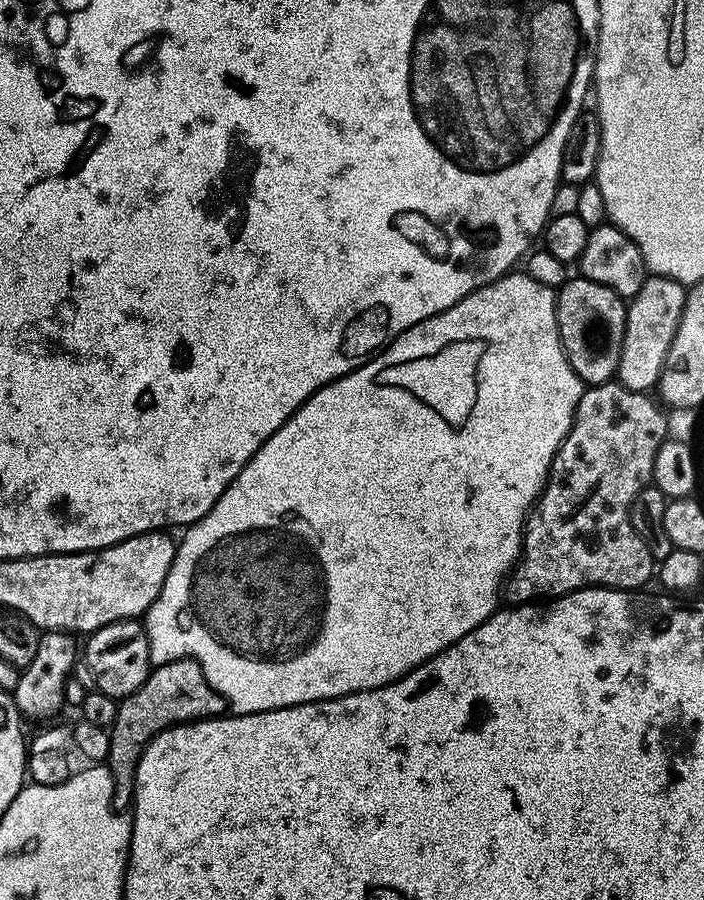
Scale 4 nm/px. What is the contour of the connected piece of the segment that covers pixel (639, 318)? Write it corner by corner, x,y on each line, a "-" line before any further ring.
652,276
646,286
642,286
639,299
628,309
626,338
622,346
618,383
626,390
648,394
657,387
666,366
668,351
670,346
674,346
678,326
686,310
688,293
687,287
676,280
667,280
664,276

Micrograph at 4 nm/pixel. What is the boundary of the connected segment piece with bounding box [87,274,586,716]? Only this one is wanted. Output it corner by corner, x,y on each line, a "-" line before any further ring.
516,275
503,276
498,282
487,284
485,288
479,288
477,292
470,294
462,302
458,302
458,306
454,306
450,310
446,310
442,314
438,314
434,318
406,330
397,340
392,341
387,348
373,356
367,364
363,364
358,371
352,372
349,376
343,376
340,380
335,380
332,384
324,387
321,392
315,392
308,400
308,403
302,405
293,414
290,422
286,422
286,426
282,426
282,430
278,430
278,434
274,434
274,438
270,438
266,442
266,446
262,446
262,450
258,450
258,454
254,454
254,458
244,467
242,474
238,474
238,478
228,487
226,494
222,494
222,498
218,498
214,510
210,510
210,514
206,514
206,518
202,518
198,523
191,525
183,533
183,536
185,535
184,541
182,539
179,541
176,550
176,561
166,578
164,592
160,595
159,602
152,608
150,619
147,621
147,623
149,622
148,632
143,628
143,623
140,620
123,620
93,632
87,637
88,668
92,671
93,678
96,679
95,687
109,697
121,700
147,685
148,675
154,670
154,665
173,664
179,660
197,660
204,667
204,676
208,679
208,684
213,687
216,694
222,695
228,700
231,711
235,715
262,714
263,712
273,712
274,710
313,704
323,700
337,700
350,694
369,692
370,690
378,690
396,684
403,676
410,675
426,662
430,662
436,656
440,656
446,650
453,648
458,642
462,642
462,638
466,638
466,634
478,630
478,626
482,626
491,616
496,615
502,604
502,589
511,577
520,559
520,554
524,550
524,525
528,523
528,518
536,506
536,501
544,493
554,458
559,454
561,446
564,445
564,439
570,434
572,424
576,421
576,411
580,405
580,399
584,397
586,391
584,381
572,369
568,361
568,355
564,352
564,343
558,330
557,293
555,291
551,292
542,281
535,280
532,276

